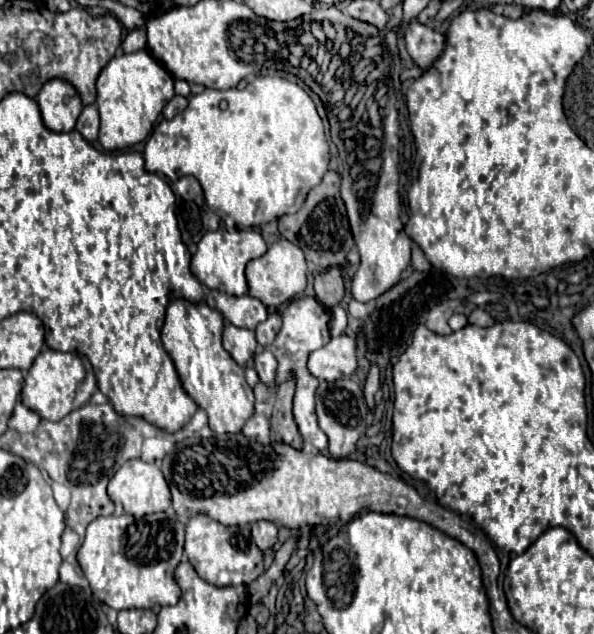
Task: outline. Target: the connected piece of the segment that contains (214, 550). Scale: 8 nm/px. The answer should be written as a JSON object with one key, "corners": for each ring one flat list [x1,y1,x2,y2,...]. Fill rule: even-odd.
{"corners":[[193,516,185,526,185,552,195,572,215,586,247,586,265,572,263,554,255,546,249,526,223,526,209,516]]}

